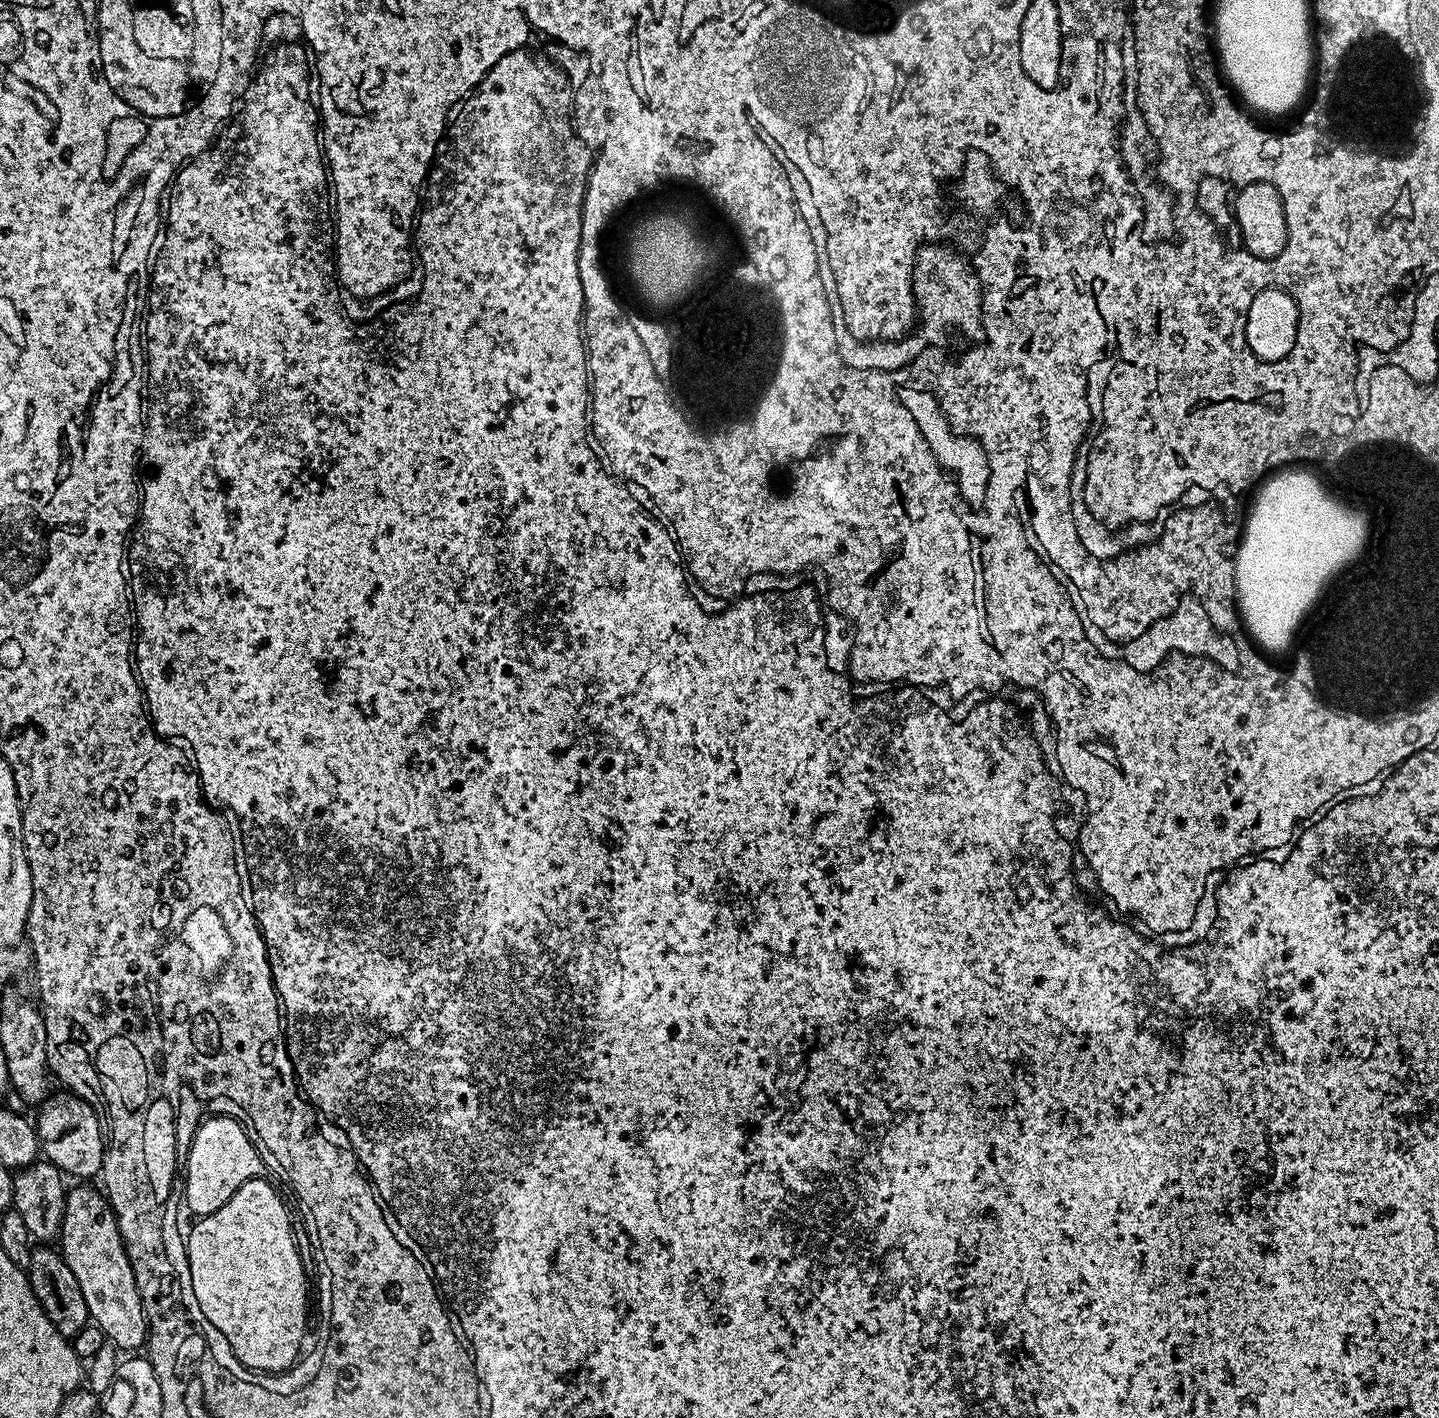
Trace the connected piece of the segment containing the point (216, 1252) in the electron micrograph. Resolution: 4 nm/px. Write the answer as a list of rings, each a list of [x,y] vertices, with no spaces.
[[[248,1184],[224,1212],[216,1212],[212,1220],[204,1220],[204,1224],[196,1228],[196,1236],[192,1236],[188,1266],[191,1281],[195,1281],[197,1293],[202,1295],[198,1304],[204,1304],[204,1312],[212,1316],[212,1324],[220,1324],[220,1328],[228,1332],[225,1341],[230,1342],[240,1374],[271,1377],[287,1373],[305,1343],[300,1337],[300,1324],[304,1324],[304,1292],[300,1290],[302,1286],[296,1286],[302,1276],[296,1265],[296,1252],[288,1256],[288,1248],[292,1248],[292,1240],[288,1240],[284,1208],[280,1208],[280,1200],[276,1200],[264,1184]]]

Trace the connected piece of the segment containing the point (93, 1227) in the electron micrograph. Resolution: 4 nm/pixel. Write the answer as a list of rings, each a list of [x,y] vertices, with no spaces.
[[[92,1188],[67,1189],[58,1251],[64,1257],[66,1266],[74,1270],[74,1278],[78,1278],[82,1298],[86,1298],[88,1315],[103,1330],[105,1341],[109,1345],[117,1344],[120,1348],[140,1350],[145,1347],[148,1338],[144,1303],[124,1249],[124,1240],[116,1226],[112,1205],[97,1192]]]

